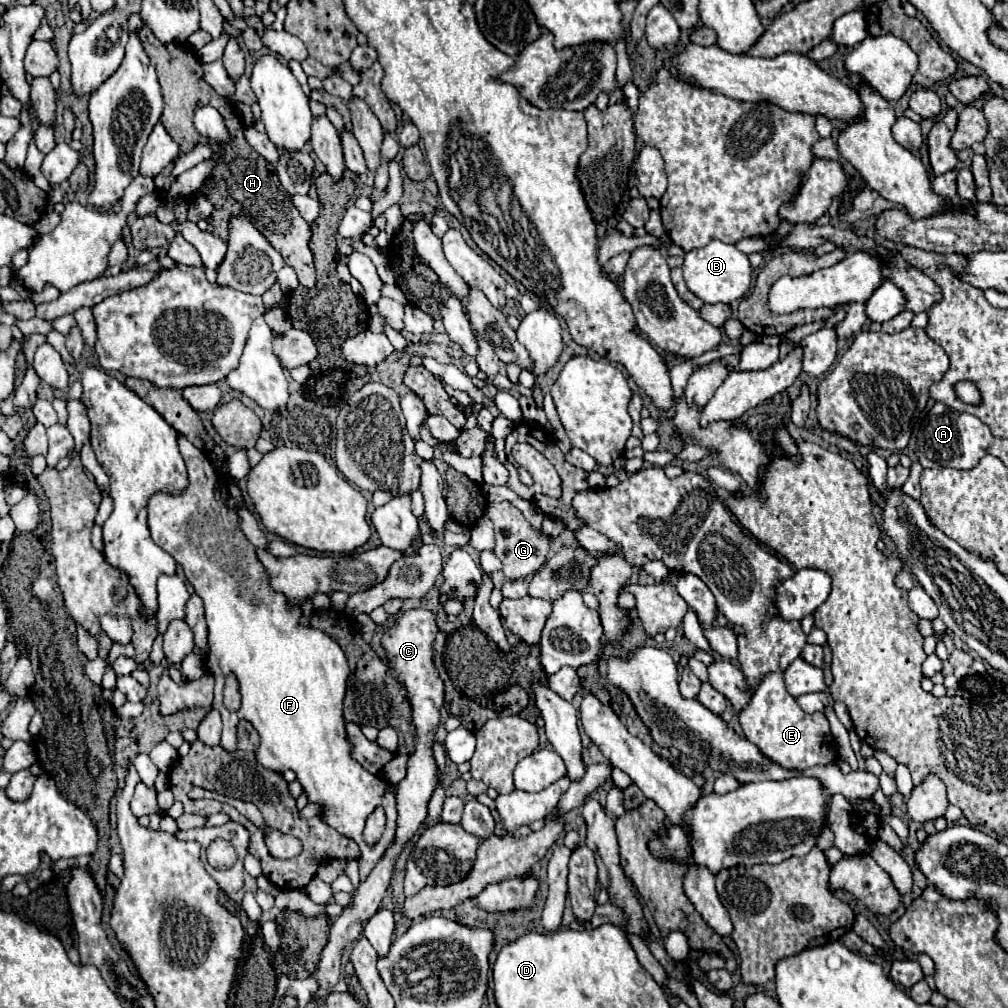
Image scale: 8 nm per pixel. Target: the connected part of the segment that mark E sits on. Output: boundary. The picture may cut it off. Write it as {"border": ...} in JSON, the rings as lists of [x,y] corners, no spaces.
{"border":[[[768,673],[752,695],[750,703],[740,713],[740,725],[760,751],[786,769],[806,769],[814,765],[828,765],[836,761],[836,745],[824,713],[806,715],[796,699],[786,691],[782,673]]]}

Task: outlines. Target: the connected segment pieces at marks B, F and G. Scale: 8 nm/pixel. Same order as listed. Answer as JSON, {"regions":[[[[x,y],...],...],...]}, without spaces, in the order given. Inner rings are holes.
{"regions":[[[[718,239],[710,241],[706,247],[688,251],[684,257],[682,271],[686,287],[704,303],[732,303],[748,291],[752,281],[752,267],[748,257],[740,253],[734,245],[722,243]]],[[[184,435],[178,439],[180,443],[180,455],[184,457],[184,463],[188,467],[188,479],[190,485],[182,495],[164,495],[156,493],[148,503],[148,523],[150,533],[156,545],[160,545],[164,551],[168,551],[176,563],[182,565],[186,579],[192,583],[194,591],[204,599],[206,609],[206,623],[208,623],[208,645],[210,655],[206,659],[206,669],[216,677],[216,693],[212,707],[220,711],[222,715],[222,747],[232,753],[238,745],[236,737],[236,725],[240,721],[250,721],[252,727],[260,735],[260,745],[256,749],[256,761],[264,765],[266,769],[284,773],[292,769],[308,795],[310,803],[316,803],[322,811],[322,821],[328,823],[332,829],[336,829],[340,835],[352,839],[360,847],[360,879],[364,881],[368,873],[374,869],[376,861],[382,857],[386,847],[394,839],[394,827],[396,827],[396,801],[394,801],[394,787],[384,781],[378,775],[368,773],[360,763],[352,759],[352,743],[346,737],[346,723],[342,717],[344,697],[346,697],[346,685],[348,685],[348,661],[344,657],[344,651],[340,645],[330,639],[326,633],[300,625],[300,609],[290,607],[288,599],[282,593],[276,593],[268,585],[268,577],[264,573],[264,567],[256,559],[256,549],[238,525],[236,511],[228,509],[218,497],[216,497],[216,485],[218,475],[208,461],[208,457],[196,449]],[[228,673],[236,673],[242,693],[242,707],[238,713],[230,713],[222,705],[222,689],[224,679]],[[382,805],[388,823],[386,831],[378,845],[368,847],[362,839],[362,831],[366,825],[368,815]]],[[[508,501],[502,503],[490,503],[486,509],[486,515],[492,519],[494,523],[494,531],[496,531],[496,547],[494,553],[496,557],[502,561],[502,571],[506,573],[506,577],[510,579],[524,579],[532,573],[536,573],[544,561],[546,561],[546,553],[550,547],[550,541],[546,535],[538,535],[532,525],[524,519],[524,515]]]]}

